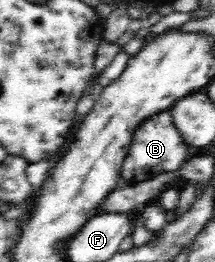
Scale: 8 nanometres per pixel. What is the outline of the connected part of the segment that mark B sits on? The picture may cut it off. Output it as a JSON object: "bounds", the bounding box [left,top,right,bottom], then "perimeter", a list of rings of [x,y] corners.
{"bounds":[118,110,192,187],"perimeter":[[[168,110],[154,113],[141,122],[129,144],[128,154],[122,161],[118,185],[125,187],[153,179],[161,173],[177,171],[192,154],[192,148],[182,141],[180,133],[172,122]]]}

